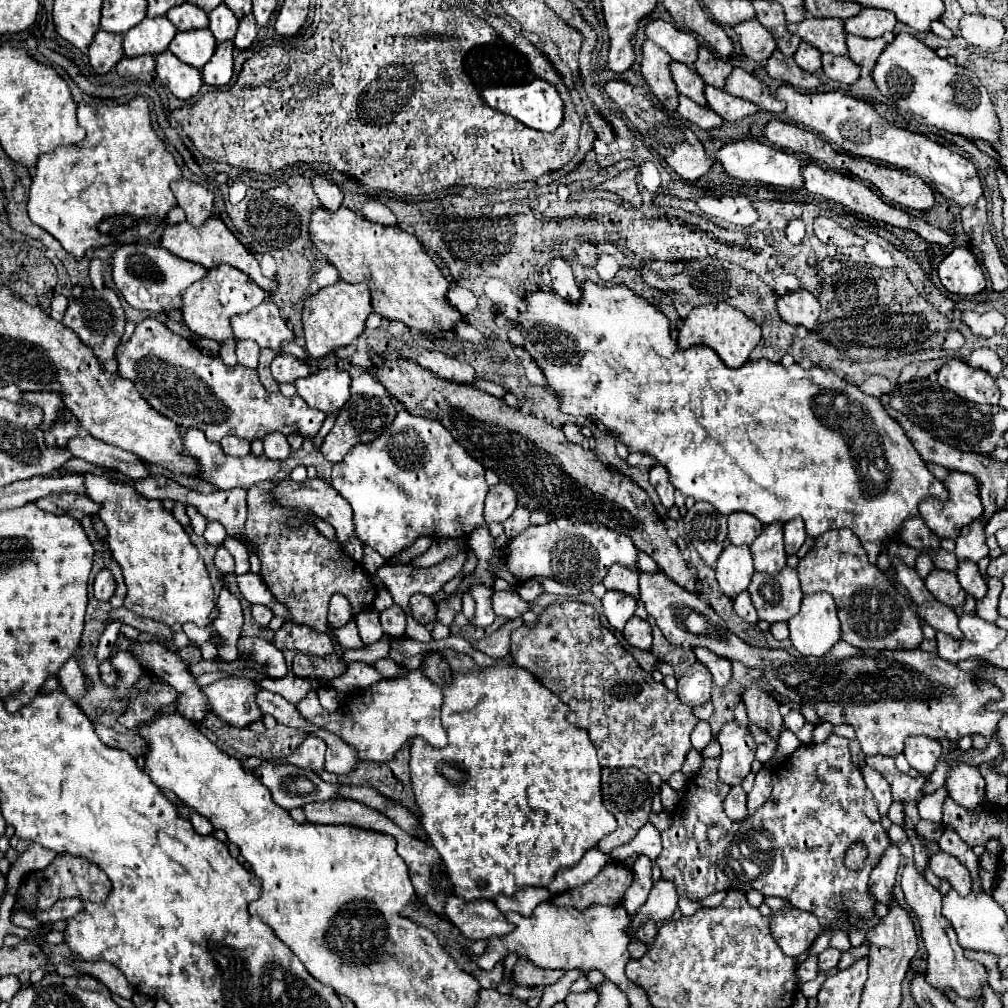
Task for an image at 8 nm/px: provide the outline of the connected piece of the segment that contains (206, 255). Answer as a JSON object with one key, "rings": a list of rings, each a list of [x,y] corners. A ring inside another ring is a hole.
{"rings":[[[211,217],[201,227],[193,227],[187,221],[183,221],[179,225],[173,225],[173,227],[167,227],[163,231],[163,237],[161,237],[161,247],[165,247],[167,251],[171,251],[173,255],[177,255],[181,259],[189,259],[189,261],[201,263],[207,269],[215,269],[219,265],[231,265],[231,267],[247,273],[265,293],[275,293],[279,289],[277,281],[273,277],[265,277],[261,273],[257,259],[245,249],[243,243],[239,243],[239,239],[227,229],[227,225],[219,217]]]}

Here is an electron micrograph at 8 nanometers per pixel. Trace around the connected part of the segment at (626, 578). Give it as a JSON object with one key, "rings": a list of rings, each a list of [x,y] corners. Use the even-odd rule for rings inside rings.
{"rings":[[[613,565],[603,581],[603,585],[607,589],[615,589],[615,591],[623,591],[629,593],[631,597],[639,599],[639,585],[637,585],[637,573],[633,573],[631,569],[625,569],[623,565]]]}

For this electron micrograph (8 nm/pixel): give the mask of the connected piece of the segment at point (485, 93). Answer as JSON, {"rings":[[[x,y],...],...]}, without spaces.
{"rings":[[[533,79],[531,83],[525,83],[525,85],[487,87],[479,91],[479,97],[491,109],[503,115],[511,115],[513,119],[537,131],[553,131],[561,125],[561,119],[563,119],[563,103],[557,89],[551,83],[541,79]]]}

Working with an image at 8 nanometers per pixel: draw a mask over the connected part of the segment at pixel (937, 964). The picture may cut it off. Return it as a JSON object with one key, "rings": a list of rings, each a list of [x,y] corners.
{"rings":[[[903,843],[903,845],[899,845],[899,849],[901,855],[907,857],[907,865],[905,865],[905,871],[903,871],[903,877],[901,877],[901,889],[905,893],[909,907],[915,911],[915,915],[921,921],[921,937],[923,937],[923,943],[929,951],[927,973],[925,973],[927,983],[933,985],[939,993],[945,993],[943,987],[947,987],[957,997],[963,997],[967,1001],[983,999],[983,987],[987,985],[987,967],[977,963],[977,961],[971,961],[963,955],[963,949],[957,943],[955,931],[951,929],[949,921],[941,913],[941,893],[937,889],[933,889],[925,881],[925,877],[919,875],[919,871],[913,865],[913,847],[909,843]]]}

